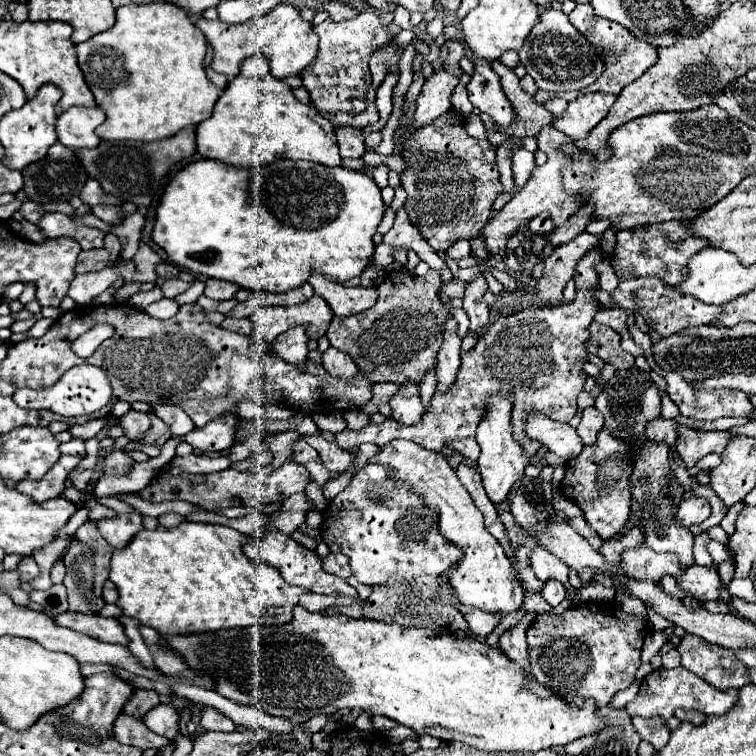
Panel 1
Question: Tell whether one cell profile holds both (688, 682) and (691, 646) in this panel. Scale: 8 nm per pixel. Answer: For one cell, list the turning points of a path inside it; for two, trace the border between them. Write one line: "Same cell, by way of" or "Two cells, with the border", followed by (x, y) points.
Two cells, with the border (680, 665), (694, 672), (705, 680), (707, 684), (711, 684), (711, 686), (719, 690), (739, 689)

